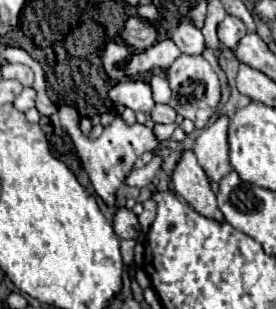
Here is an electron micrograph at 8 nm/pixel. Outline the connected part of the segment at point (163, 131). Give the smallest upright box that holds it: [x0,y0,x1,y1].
[153,122,179,141]

